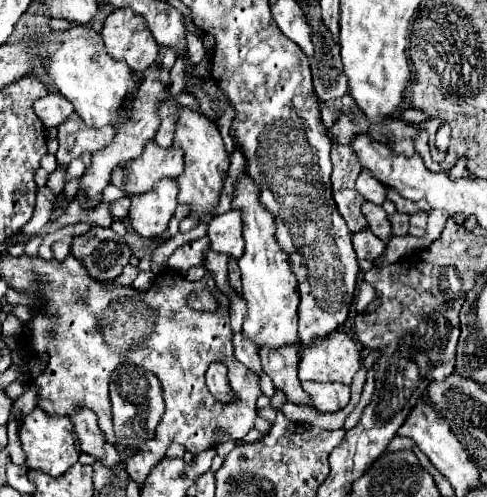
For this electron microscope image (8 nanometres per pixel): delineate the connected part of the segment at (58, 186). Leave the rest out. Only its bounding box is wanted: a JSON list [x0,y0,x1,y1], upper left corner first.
[46,166,67,196]

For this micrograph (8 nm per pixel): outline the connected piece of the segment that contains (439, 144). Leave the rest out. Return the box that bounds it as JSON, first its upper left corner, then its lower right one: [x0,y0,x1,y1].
[435,123,450,151]

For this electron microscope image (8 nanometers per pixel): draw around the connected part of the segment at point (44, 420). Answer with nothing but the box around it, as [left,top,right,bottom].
[20,407,80,477]

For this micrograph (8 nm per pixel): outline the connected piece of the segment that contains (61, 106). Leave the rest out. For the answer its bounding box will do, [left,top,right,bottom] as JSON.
[34,91,74,127]

